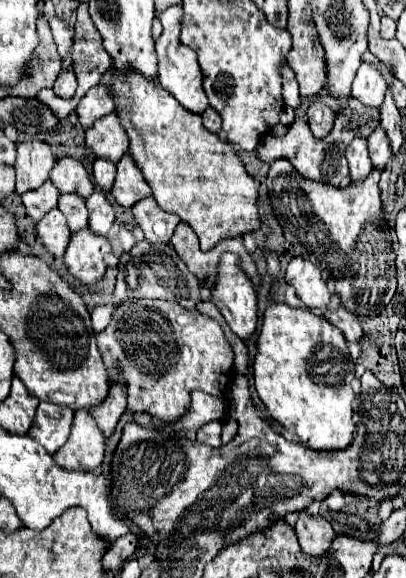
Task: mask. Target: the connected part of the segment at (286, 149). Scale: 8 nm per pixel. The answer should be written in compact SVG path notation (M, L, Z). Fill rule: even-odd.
M350 97L348 105L342 107L336 113L336 121L334 121L334 129L324 137L324 139L316 139L308 127L306 121L296 119L290 127L288 133L284 137L274 137L266 135L258 146L258 156L266 163L271 164L273 161L286 157L292 161L292 165L296 167L296 171L306 177L306 179L314 179L314 181L322 181L328 185L338 187L340 181L348 175L348 165L344 165L344 151L350 145L350 141L354 137L368 137L376 127L378 127L378 109L366 107L364 103L360 103L358 99Z

